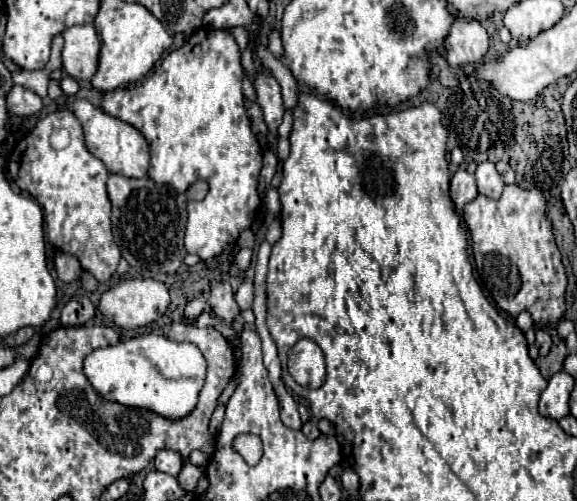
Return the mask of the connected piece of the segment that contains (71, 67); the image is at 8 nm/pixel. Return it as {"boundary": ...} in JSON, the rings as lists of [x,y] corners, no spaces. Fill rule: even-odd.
{"boundary":[[[72,25],[64,33],[62,65],[64,71],[76,81],[90,81],[98,63],[98,35],[94,25]]]}

